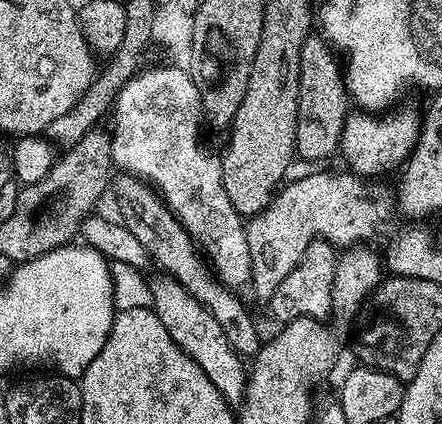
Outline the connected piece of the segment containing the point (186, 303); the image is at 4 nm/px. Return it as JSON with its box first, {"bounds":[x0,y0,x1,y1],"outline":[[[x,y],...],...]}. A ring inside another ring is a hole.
{"bounds":[149,272,248,403],"outline":[[[158,272],[155,278],[149,279],[149,283],[152,309],[156,312],[156,316],[160,316],[160,324],[168,328],[172,340],[176,340],[176,344],[180,344],[182,351],[192,356],[192,360],[196,360],[200,368],[204,368],[204,376],[208,376],[208,380],[212,380],[212,384],[220,388],[226,402],[241,403],[246,391],[248,370],[244,365],[243,355],[235,352],[232,344],[228,344],[228,336],[224,336],[224,328],[216,324],[212,312],[208,312],[208,308],[204,308],[204,304],[200,304],[196,296],[192,296],[176,279],[165,272]]]}

